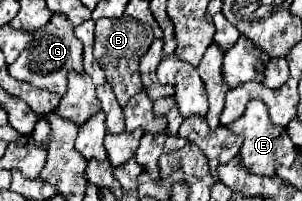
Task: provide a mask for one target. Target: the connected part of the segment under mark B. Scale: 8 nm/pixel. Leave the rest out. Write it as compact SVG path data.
M131 16L121 18L101 18L95 22L95 58L99 58L99 64L105 72L107 82L111 84L117 100L121 106L127 104L131 96L143 90L141 74L139 74L139 60L149 50L151 42L155 40L153 28L149 24L143 24Z

